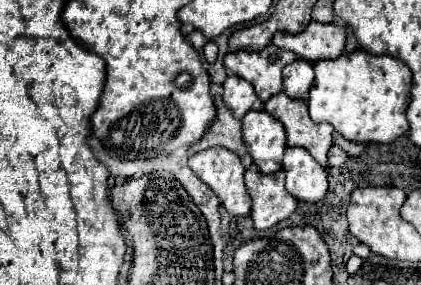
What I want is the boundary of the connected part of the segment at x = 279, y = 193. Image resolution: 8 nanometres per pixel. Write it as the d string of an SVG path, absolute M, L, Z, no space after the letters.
M255 166L245 172L245 186L253 200L251 218L255 230L267 230L295 212L297 200L285 190L285 172L263 176Z

